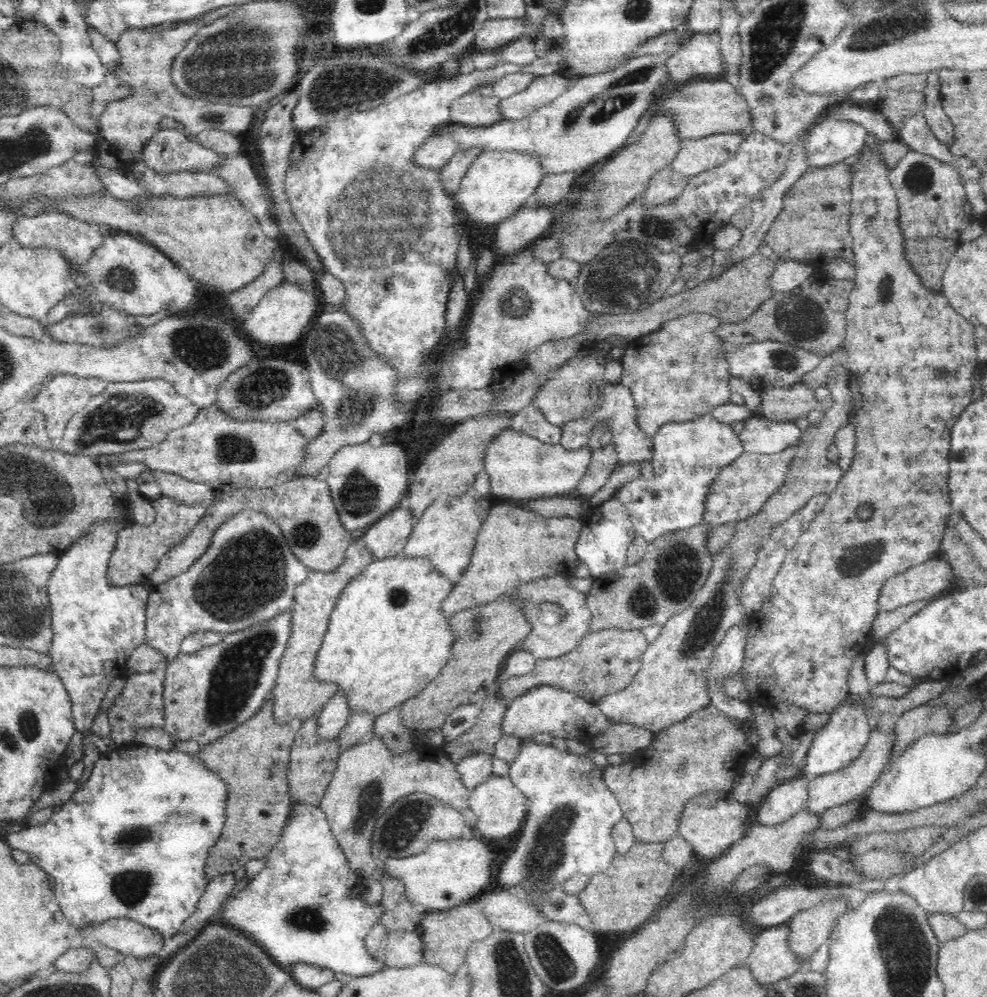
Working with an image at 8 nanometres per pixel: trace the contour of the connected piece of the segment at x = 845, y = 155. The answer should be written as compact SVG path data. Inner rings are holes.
M824 119L813 125L805 138L809 168L824 168L858 155L868 142L864 126L840 119Z

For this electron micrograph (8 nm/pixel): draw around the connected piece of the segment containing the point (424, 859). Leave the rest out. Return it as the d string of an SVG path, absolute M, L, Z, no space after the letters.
M462 836L454 840L436 840L424 852L407 856L405 859L387 858L380 867L383 868L383 872L387 872L391 878L397 878L404 885L404 899L421 904L427 912L445 911L464 902L469 902L490 884L490 878L492 878L492 858L490 858L492 850L490 846L490 842L475 837Z

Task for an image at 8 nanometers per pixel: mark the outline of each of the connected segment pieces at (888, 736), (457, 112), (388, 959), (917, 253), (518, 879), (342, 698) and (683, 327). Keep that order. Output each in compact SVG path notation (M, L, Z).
M879 728L871 732L870 741L866 748L860 752L860 756L846 768L822 776L817 776L808 783L808 798L805 803L806 811L814 815L822 815L826 810L834 806L842 806L851 800L864 796L869 791L872 784L878 780L878 776L885 770L885 766L890 758L892 748L896 742L896 732L881 732Z
M466 92L450 106L450 120L454 123L466 123L470 126L490 126L502 121L500 99L497 96L476 95Z
M396 930L389 932L383 959L390 968L418 966L424 962L424 941L418 931Z
M952 238L904 239L904 255L922 284L934 292L941 290L943 276L959 243Z
M530 739L522 740L518 758L509 764L509 777L529 802L516 848L498 872L497 882L501 888L521 886L527 892L538 890L550 893L578 872L594 876L610 868L617 854L612 831L623 817L623 811L614 793L603 780L603 769L590 757L573 754L569 750L561 753L551 745L538 744Z
M338 691L318 713L318 739L335 740L342 733L351 714L346 693Z
M690 312L674 319L667 321L657 332L629 341L620 360L623 366L620 384L629 388L636 405L638 426L652 439L662 425L706 416L714 407L728 404L732 396L732 374L728 371L726 359L728 348L724 346L724 339L717 334L721 323L715 316L704 312Z

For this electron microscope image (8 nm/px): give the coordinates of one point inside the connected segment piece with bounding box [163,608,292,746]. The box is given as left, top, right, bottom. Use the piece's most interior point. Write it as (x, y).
(207, 694)

